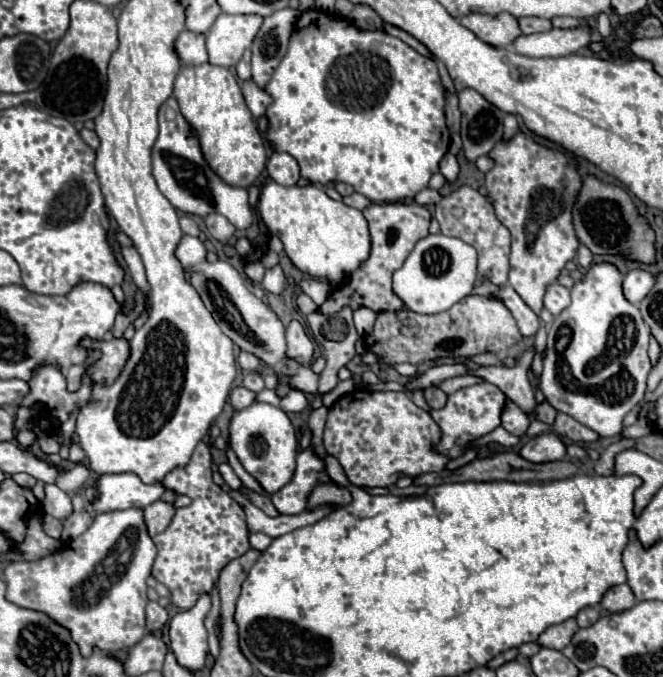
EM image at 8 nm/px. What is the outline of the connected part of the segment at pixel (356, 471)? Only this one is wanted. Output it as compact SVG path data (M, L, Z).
M353 391L353 393L349 393L349 395L343 395L343 397L329 409L329 417L327 417L325 433L323 433L323 443L325 443L327 453L331 453L333 457L339 459L339 463L341 463L343 469L345 469L347 479L349 479L353 485L357 485L357 487L391 487L391 485L393 485L399 477L403 477L403 475L417 477L417 475L423 475L423 473L429 473L429 471L443 471L451 459L449 459L445 453L439 453L439 451L435 449L437 443L439 443L439 439L441 439L441 429L439 429L439 425L433 421L433 417L431 417L427 411L419 409L419 407L411 401L411 397L409 397L407 393L401 393L401 391Z

